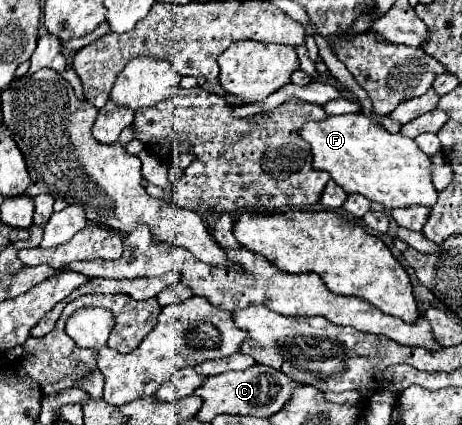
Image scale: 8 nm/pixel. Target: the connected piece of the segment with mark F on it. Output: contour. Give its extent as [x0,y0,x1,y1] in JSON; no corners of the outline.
[299,113,437,209]

